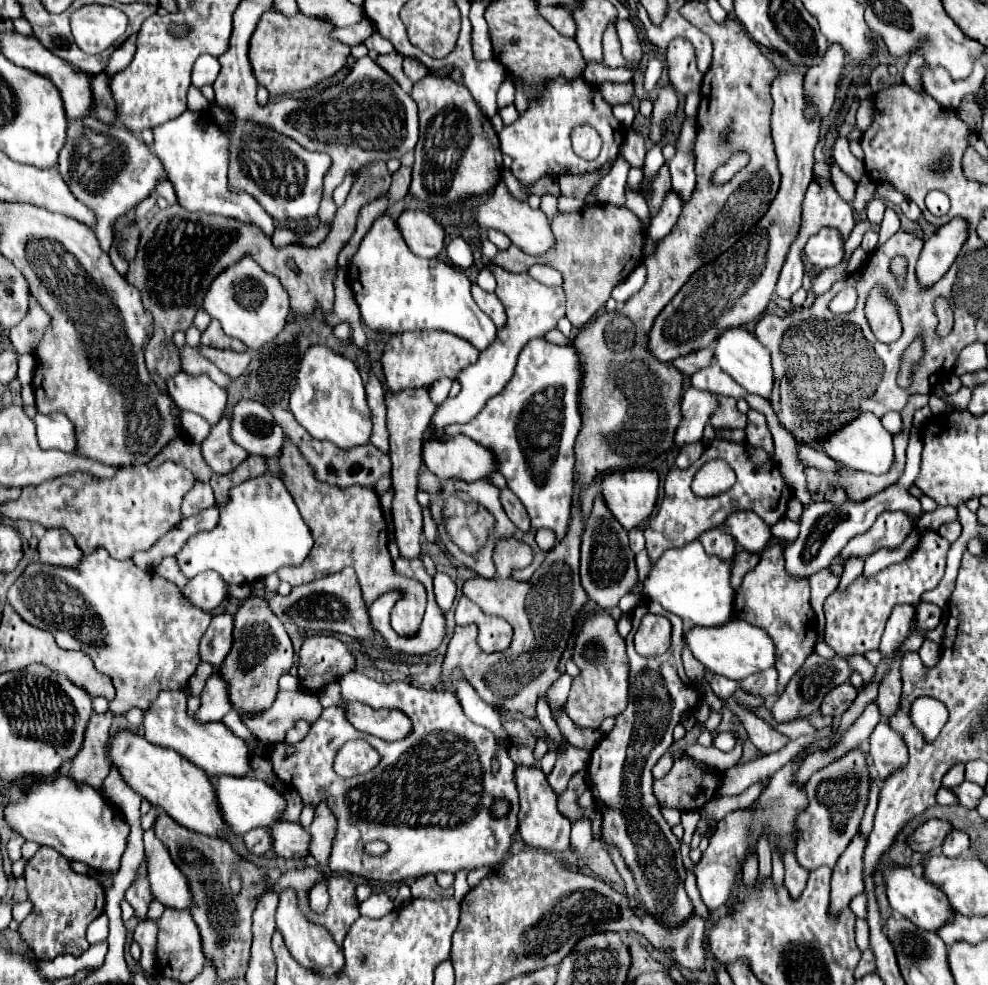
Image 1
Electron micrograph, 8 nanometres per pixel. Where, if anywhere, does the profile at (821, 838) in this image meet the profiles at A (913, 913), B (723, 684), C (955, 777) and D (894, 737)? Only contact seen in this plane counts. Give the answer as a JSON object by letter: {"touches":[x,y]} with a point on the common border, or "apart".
{"A":"apart","B":"apart","C":"apart","D":{"touches":[870,762]}}

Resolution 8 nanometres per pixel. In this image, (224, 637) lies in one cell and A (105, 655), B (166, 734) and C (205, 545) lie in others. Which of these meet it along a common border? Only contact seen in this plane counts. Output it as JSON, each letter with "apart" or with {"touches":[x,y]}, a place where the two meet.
{"A":{"touches":[201,638]},"B":"apart","C":"apart"}

